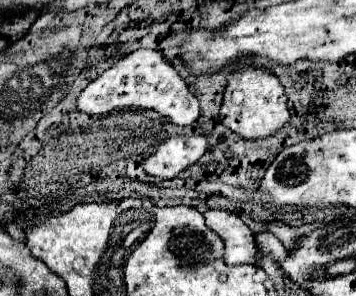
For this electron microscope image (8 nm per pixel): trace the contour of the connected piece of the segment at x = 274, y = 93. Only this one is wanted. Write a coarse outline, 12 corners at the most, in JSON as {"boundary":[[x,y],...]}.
{"boundary":[[271,72],[227,78],[221,122],[245,140],[273,136],[289,120]]}

